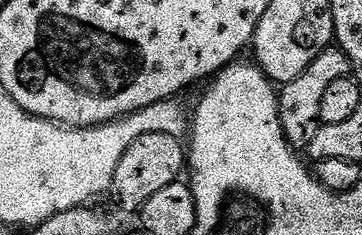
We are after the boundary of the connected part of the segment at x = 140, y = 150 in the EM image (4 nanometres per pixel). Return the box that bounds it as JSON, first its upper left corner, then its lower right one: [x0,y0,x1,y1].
[111,134,186,214]

